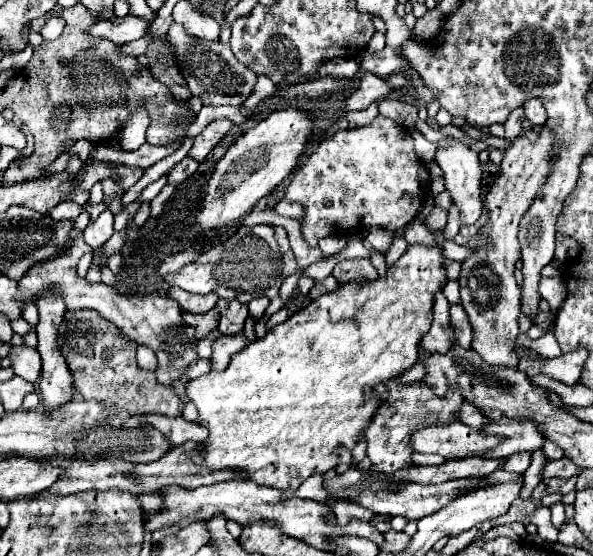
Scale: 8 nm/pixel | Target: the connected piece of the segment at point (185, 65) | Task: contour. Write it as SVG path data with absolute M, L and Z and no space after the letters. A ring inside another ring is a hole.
M171 24L167 32L167 40L171 40L171 48L175 48L175 56L179 56L179 72L187 82L187 88L193 96L197 96L203 106L209 104L233 104L241 106L245 98L251 94L255 84L255 72L245 68L231 52L229 44L211 42L211 40L195 40L187 36L181 24Z

